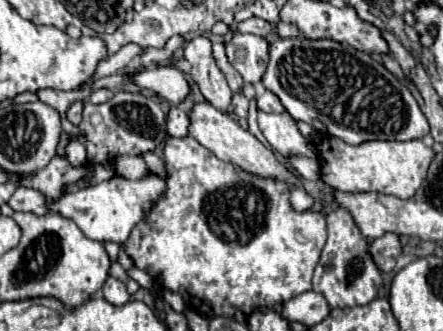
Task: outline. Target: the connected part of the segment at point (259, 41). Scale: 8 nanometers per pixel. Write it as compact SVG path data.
M234 34L226 44L226 56L230 64L238 70L244 82L262 82L270 60L270 44L262 36L254 34Z

